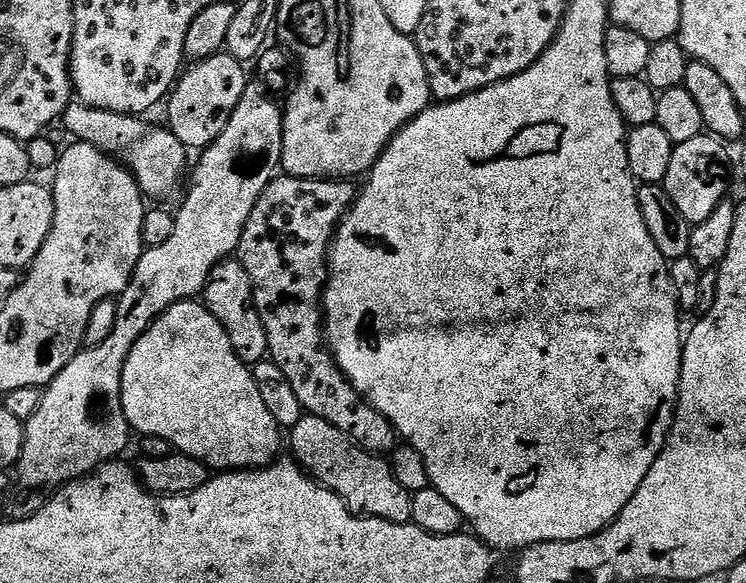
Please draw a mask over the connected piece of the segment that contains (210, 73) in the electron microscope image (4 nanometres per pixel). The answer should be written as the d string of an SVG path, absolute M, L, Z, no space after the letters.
M223 51L217 56L195 61L177 79L166 100L166 127L176 135L178 142L182 142L185 148L203 150L215 142L222 130L226 130L226 122L230 122L234 106L238 106L246 86L250 83L250 76L244 73L244 68L245 65L241 61Z

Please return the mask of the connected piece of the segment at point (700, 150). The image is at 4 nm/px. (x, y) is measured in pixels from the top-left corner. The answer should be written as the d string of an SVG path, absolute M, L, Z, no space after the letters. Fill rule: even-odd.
M711 134L690 138L690 142L682 142L673 147L670 170L666 170L663 186L666 194L670 194L674 206L678 206L682 218L686 218L686 222L690 225L706 222L706 218L710 218L710 214L714 214L714 210L718 210L718 206L725 203L727 196L724 195L728 192L728 152L723 147L727 148L717 137Z

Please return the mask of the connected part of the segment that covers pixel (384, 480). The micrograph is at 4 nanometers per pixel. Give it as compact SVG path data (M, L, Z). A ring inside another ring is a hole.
M307 414L303 416L290 429L290 436L292 436L293 452L291 455L296 463L308 475L314 477L319 484L324 484L334 494L338 494L338 498L342 498L349 510L356 516L373 516L379 520L394 522L395 524L412 523L412 493L406 490L406 486L402 486L402 482L398 482L398 478L394 478L391 463L383 455L360 448L346 434L342 434L337 428L330 426L330 422L317 416Z

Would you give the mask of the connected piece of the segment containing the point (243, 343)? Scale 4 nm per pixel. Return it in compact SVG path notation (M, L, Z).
M226 259L212 271L208 284L204 287L202 300L212 311L214 318L222 322L222 330L226 330L230 346L234 346L234 354L238 354L242 363L251 366L268 356L268 339L252 297L252 283L239 259Z

